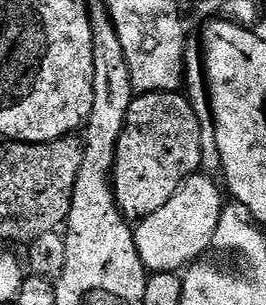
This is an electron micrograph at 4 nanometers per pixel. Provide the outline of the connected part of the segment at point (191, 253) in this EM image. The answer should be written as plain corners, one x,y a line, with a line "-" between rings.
199,172
184,180
184,184
176,188
176,196
172,196
164,208
152,212
152,216
141,219
133,227
136,252
140,252
140,260
147,271
156,274
185,271
205,255
202,253
206,249
209,251
213,247
216,228
224,209
224,190
210,178
213,177
209,173

